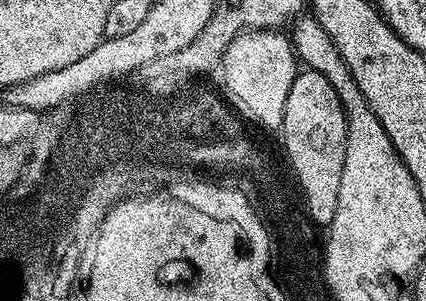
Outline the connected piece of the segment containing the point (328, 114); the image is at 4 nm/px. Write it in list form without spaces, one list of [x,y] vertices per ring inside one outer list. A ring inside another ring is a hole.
[[[310,68],[297,72],[284,104],[282,141],[287,143],[288,154],[291,154],[289,165],[300,173],[302,202],[308,217],[316,227],[331,225],[334,211],[338,211],[338,187],[342,183],[342,163],[346,159],[348,124],[342,103],[326,75]]]

